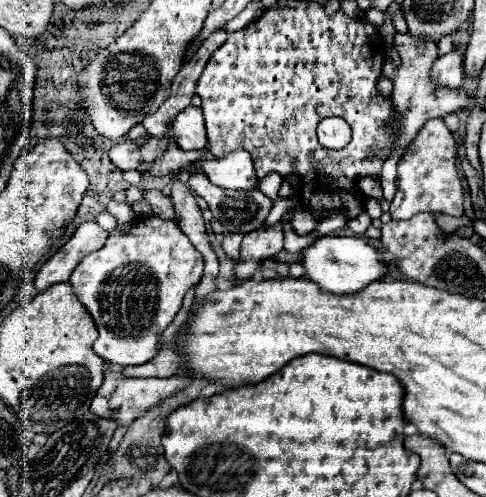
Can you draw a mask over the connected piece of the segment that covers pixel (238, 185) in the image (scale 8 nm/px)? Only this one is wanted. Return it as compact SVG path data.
M238 150L224 158L208 158L202 162L204 174L212 184L228 190L252 190L258 186L252 158L248 152Z

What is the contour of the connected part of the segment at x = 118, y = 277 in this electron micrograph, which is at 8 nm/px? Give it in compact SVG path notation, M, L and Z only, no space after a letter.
M142 218L128 232L114 228L98 252L74 268L70 282L80 302L92 314L100 332L94 350L114 364L144 364L156 356L158 336L174 320L184 294L202 278L204 258L172 220Z

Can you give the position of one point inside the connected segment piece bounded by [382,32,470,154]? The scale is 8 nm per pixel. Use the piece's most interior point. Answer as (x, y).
(415, 99)

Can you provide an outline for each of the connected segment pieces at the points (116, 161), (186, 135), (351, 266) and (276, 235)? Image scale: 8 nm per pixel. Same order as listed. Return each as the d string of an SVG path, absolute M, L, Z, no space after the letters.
M124 140L120 144L114 144L110 150L110 160L120 170L132 170L142 164L140 148L132 140Z
M198 106L184 108L172 122L174 140L182 150L200 150L206 146L204 114Z
M320 236L302 250L302 266L306 276L324 292L356 292L384 276L384 260L370 244L358 236Z
M276 222L274 226L258 228L254 232L244 234L240 246L240 260L236 266L236 278L246 280L258 270L258 262L278 254L284 248L284 222Z

